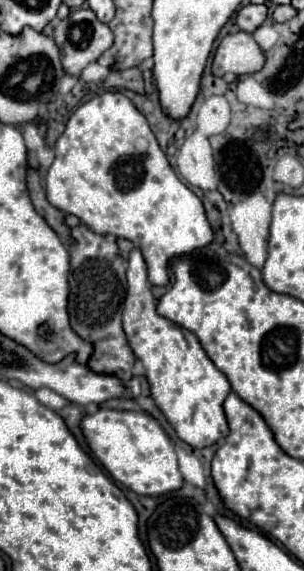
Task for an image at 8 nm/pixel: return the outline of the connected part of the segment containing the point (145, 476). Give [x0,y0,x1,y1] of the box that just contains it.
[81,407,183,495]

